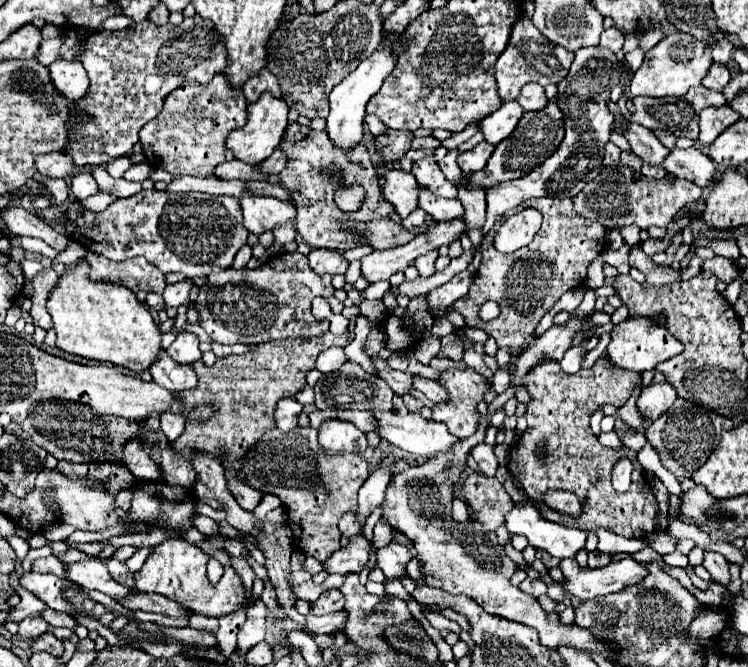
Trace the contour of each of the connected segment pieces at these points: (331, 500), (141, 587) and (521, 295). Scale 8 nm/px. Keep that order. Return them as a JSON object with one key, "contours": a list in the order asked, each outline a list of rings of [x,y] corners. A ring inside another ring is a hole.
{"contours":[[[[294,427],[288,433],[280,429],[266,431],[246,451],[246,457],[242,457],[240,473],[244,473],[248,485],[262,493],[272,493],[282,501],[292,529],[294,549],[324,563],[340,549],[338,519],[356,509],[356,493],[368,479],[370,465],[360,455],[322,449],[312,427]]],[[[168,539],[162,545],[154,547],[154,553],[150,553],[144,567],[134,575],[134,579],[136,579],[134,589],[140,593],[164,595],[164,597],[180,603],[180,607],[192,615],[222,617],[222,615],[228,615],[228,613],[234,613],[234,611],[246,607],[250,603],[250,599],[246,597],[242,579],[234,573],[232,565],[230,565],[228,553],[218,551],[214,555],[214,559],[218,559],[224,567],[224,575],[216,585],[212,585],[206,577],[208,555],[202,549],[190,545],[184,539]]],[[[528,199],[516,211],[528,207],[538,209],[544,217],[542,227],[534,235],[532,243],[514,253],[498,253],[492,245],[496,231],[488,231],[480,245],[482,263],[478,267],[478,273],[474,275],[468,293],[452,305],[452,309],[464,317],[468,327],[482,329],[496,339],[498,347],[508,347],[514,361],[534,341],[536,325],[562,297],[562,293],[584,283],[588,265],[604,251],[606,245],[606,227],[602,227],[602,223],[594,223],[576,215],[572,199]],[[486,301],[496,301],[500,305],[500,315],[492,321],[482,321],[478,317],[478,311]]]]}

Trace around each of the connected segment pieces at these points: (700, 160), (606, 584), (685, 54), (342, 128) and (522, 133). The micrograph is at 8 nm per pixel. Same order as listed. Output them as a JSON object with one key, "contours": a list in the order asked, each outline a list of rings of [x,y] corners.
{"contours":[[[[694,147],[672,149],[670,155],[664,161],[664,169],[670,175],[682,177],[682,179],[686,179],[690,183],[696,183],[700,187],[712,185],[714,181],[720,179],[720,171],[716,169],[714,161]]],[[[630,557],[602,569],[580,567],[575,558],[566,558],[560,563],[560,569],[564,573],[564,595],[582,601],[622,591],[624,587],[640,583],[642,577],[646,577],[642,563]]],[[[674,33],[664,37],[656,47],[646,51],[640,69],[632,77],[630,93],[632,97],[678,97],[694,85],[700,85],[702,77],[712,65],[712,51],[698,39],[686,33]]],[[[392,45],[378,47],[368,59],[364,59],[356,71],[352,71],[346,79],[342,79],[330,93],[330,115],[326,119],[326,131],[334,145],[338,145],[342,151],[350,151],[362,141],[362,123],[366,115],[366,103],[374,93],[378,93],[378,87],[382,87],[382,81],[390,75],[390,71],[396,65],[396,57],[392,55]]],[[[550,101],[542,111],[524,113],[524,117],[520,119],[514,133],[510,137],[506,137],[502,143],[498,143],[498,147],[494,149],[492,165],[488,165],[480,175],[472,175],[470,185],[472,187],[480,187],[480,185],[494,187],[496,183],[502,183],[502,181],[520,179],[522,175],[528,175],[534,167],[538,167],[538,163],[546,161],[556,151],[556,147],[562,139],[564,139],[562,111],[558,109],[558,105],[554,101]]]]}

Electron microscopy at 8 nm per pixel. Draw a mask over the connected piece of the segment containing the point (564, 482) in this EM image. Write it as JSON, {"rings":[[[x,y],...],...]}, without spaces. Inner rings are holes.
{"rings":[[[600,357],[594,369],[582,369],[574,375],[568,375],[560,369],[556,361],[544,361],[534,367],[526,379],[524,387],[530,393],[530,403],[526,407],[528,427],[520,441],[510,449],[508,469],[516,483],[526,491],[528,499],[538,503],[538,509],[544,519],[562,523],[574,529],[610,529],[624,537],[648,537],[654,533],[654,515],[656,515],[656,499],[650,489],[650,483],[644,477],[644,469],[636,459],[636,453],[622,447],[610,449],[596,443],[596,435],[590,431],[590,417],[594,411],[602,409],[602,405],[611,404],[622,407],[632,395],[634,385],[640,381],[640,373],[626,369],[612,369]],[[540,441],[548,441],[550,459],[548,463],[540,463],[536,459],[536,445]],[[620,457],[630,457],[634,463],[632,485],[626,493],[616,493],[610,481],[612,465]],[[548,489],[568,489],[572,493],[580,493],[584,515],[580,519],[570,519],[560,515],[546,505],[542,505],[542,497]]]}

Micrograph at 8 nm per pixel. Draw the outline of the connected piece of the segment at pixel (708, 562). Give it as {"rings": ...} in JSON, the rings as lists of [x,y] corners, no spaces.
{"rings":[[[706,551],[706,557],[704,557],[704,567],[706,571],[710,573],[710,577],[728,587],[730,585],[730,563],[720,555],[720,553],[714,553],[714,551]]]}

